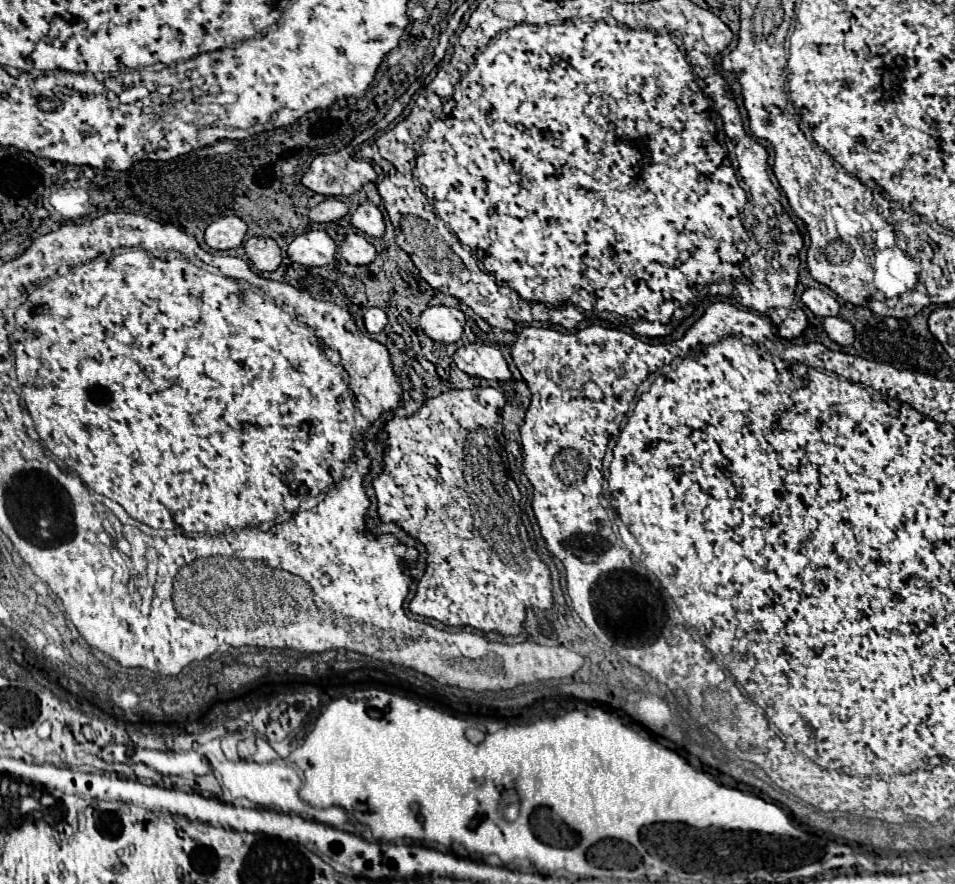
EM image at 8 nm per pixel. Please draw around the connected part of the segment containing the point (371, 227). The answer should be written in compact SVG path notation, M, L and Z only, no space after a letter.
M363 204L359 206L353 216L351 216L351 224L367 234L367 236L375 236L375 238L381 238L385 234L385 222L383 222L383 214L377 206L373 204Z

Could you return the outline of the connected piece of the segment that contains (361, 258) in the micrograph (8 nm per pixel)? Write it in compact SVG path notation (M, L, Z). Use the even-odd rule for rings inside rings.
M349 234L339 248L341 256L353 264L353 266L367 266L375 260L377 252L373 248L373 244L367 242L367 238L363 234Z

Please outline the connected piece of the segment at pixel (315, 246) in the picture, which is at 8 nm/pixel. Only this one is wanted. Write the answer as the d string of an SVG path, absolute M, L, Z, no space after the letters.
M311 230L307 234L301 234L287 248L287 256L293 262L309 268L331 264L335 258L335 252L337 252L337 246L325 230Z

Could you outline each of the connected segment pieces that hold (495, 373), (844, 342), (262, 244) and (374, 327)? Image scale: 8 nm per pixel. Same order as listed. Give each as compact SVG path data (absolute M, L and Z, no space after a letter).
M465 344L453 354L453 362L459 370L469 376L485 378L485 380L509 380L511 370L503 358L503 354L485 344Z
M823 318L823 328L829 334L829 338L833 342L837 342L839 346L849 346L853 344L855 338L855 330L849 322L845 322L843 318Z
M249 238L245 242L245 254L259 272L273 272L281 264L281 250L271 238Z
M367 308L363 322L365 322L365 328L369 334L377 334L387 326L387 316L381 308Z

